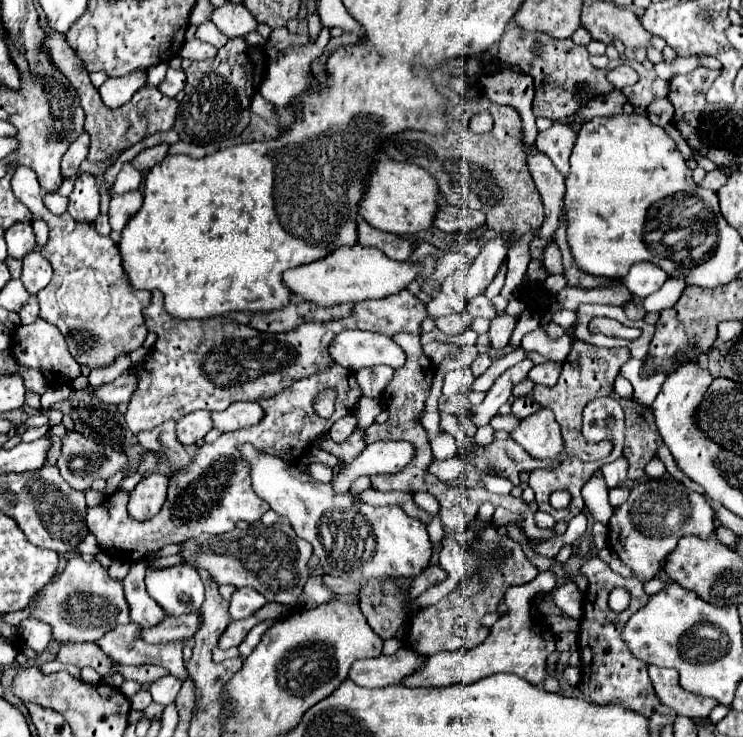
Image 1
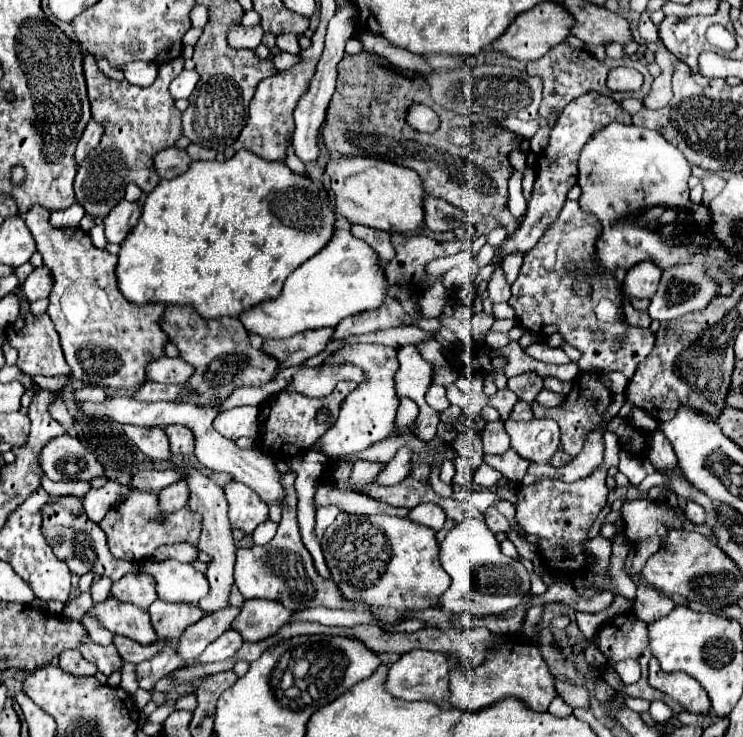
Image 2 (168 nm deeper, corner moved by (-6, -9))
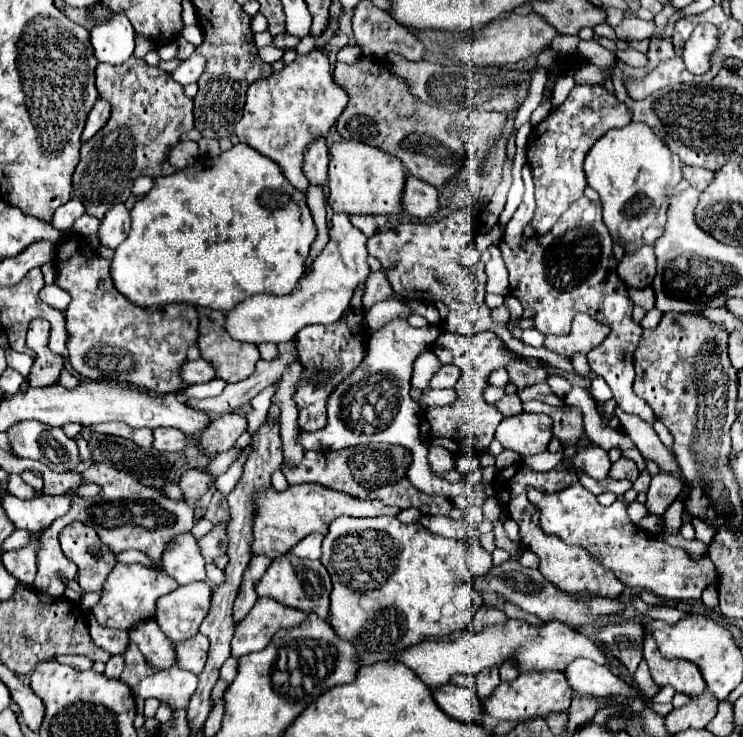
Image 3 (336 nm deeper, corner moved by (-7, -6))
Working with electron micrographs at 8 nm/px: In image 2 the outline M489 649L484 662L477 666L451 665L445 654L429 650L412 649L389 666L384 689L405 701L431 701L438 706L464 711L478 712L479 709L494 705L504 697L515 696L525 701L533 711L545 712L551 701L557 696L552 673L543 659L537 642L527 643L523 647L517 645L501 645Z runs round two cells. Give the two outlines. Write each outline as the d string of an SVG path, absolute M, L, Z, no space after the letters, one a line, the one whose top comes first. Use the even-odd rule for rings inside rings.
M499 641L491 647L484 662L477 666L458 666L457 663L450 666L447 707L478 712L504 697L515 696L525 701L533 711L548 711L558 693L539 644L527 643L523 647L501 644Z
M412 649L389 666L389 674L386 676L384 689L396 697L405 701L431 701L438 706L445 707L448 702L448 686L450 666L445 654L429 650Z

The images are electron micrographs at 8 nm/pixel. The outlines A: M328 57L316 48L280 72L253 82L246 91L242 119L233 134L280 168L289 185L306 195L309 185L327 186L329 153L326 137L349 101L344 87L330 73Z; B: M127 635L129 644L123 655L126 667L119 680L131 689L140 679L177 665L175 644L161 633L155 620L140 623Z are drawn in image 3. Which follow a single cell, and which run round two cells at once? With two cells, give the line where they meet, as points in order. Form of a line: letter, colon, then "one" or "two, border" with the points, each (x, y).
A: two, border (325, 139), (322, 137), (315, 140), (303, 154), (301, 172), (309, 184)
B: two, border (129, 641), (135, 643), (145, 663), (156, 671)

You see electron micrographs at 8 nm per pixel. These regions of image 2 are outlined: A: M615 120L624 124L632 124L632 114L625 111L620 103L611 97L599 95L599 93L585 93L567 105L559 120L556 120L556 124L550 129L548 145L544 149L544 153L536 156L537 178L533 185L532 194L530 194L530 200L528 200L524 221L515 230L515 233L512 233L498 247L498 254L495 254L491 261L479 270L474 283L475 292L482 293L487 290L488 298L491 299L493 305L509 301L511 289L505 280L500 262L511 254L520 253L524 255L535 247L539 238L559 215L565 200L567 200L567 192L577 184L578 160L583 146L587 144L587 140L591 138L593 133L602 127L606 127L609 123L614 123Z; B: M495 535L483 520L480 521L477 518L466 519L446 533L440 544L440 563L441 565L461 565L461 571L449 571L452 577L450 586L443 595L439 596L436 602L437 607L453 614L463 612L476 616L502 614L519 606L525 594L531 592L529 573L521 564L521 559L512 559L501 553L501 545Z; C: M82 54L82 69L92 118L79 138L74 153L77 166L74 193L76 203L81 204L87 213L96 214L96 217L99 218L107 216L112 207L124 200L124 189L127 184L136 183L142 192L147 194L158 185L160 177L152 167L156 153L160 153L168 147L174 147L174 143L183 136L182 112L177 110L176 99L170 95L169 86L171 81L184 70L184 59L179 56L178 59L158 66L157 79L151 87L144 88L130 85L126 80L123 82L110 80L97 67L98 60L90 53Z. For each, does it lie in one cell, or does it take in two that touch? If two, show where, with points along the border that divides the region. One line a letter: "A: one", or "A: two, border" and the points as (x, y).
A: two, border (499, 263), (488, 281), (487, 289)
B: one
C: two, border (92, 118), (102, 125), (103, 132), (95, 148), (77, 167)

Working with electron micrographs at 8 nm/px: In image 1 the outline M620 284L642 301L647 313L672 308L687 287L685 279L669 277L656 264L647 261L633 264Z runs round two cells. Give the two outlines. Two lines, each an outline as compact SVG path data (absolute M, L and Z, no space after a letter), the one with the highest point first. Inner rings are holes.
M647 261L637 262L620 281L629 292L642 300L661 289L669 275L656 264Z
M669 277L667 281L662 284L661 289L656 290L656 292L647 296L647 298L641 300L643 308L645 308L647 313L660 313L667 308L672 308L677 300L681 298L685 287L687 287L685 279Z

